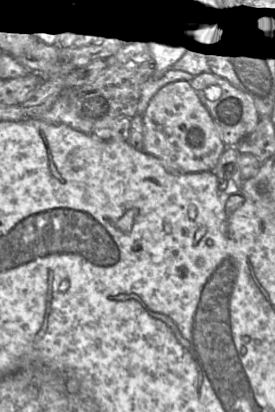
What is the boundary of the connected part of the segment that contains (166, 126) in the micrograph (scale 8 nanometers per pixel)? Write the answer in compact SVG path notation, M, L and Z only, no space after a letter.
M188 80L161 87L144 114L144 151L159 159L172 173L213 171L226 149L213 118Z

